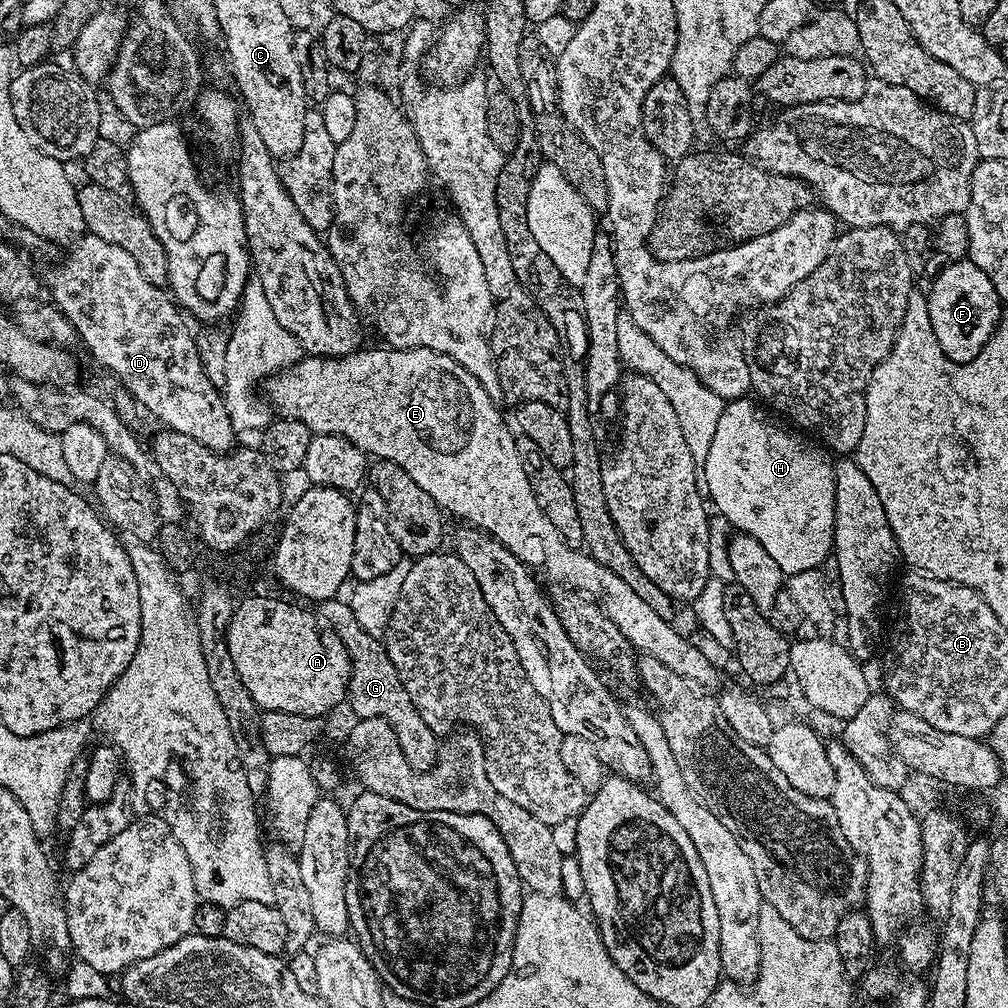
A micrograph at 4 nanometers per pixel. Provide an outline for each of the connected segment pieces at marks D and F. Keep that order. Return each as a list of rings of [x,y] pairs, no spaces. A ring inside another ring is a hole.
[[[88,232],[83,236],[77,237],[76,240],[69,245],[69,248],[70,250],[64,260],[49,272],[48,280],[46,276],[46,288],[47,291],[48,288],[50,290],[52,296],[50,298],[54,306],[65,315],[76,330],[79,341],[82,344],[83,342],[86,344],[89,352],[100,365],[104,366],[120,380],[119,385],[129,392],[139,407],[145,413],[146,411],[150,412],[158,421],[163,423],[161,424],[163,427],[166,427],[171,432],[185,434],[186,437],[194,438],[196,442],[202,443],[202,446],[206,446],[206,448],[212,452],[221,454],[230,452],[236,444],[236,442],[234,442],[236,431],[230,422],[230,416],[226,413],[223,393],[221,389],[210,382],[209,376],[202,366],[201,359],[198,357],[195,335],[182,320],[183,315],[180,313],[179,307],[173,302],[173,299],[167,294],[167,291],[161,285],[150,282],[146,276],[142,274],[142,270],[139,270],[138,262],[136,262],[126,250],[123,250],[122,246],[117,246],[112,242],[106,242],[105,239],[98,238],[96,235]]]
[[[965,258],[943,268],[931,284],[932,289],[927,289],[926,295],[930,326],[934,330],[934,338],[938,338],[938,346],[942,346],[946,358],[954,362],[970,362],[988,345],[1000,324],[1002,301],[994,290],[994,282],[990,282],[990,278],[986,278],[972,260]]]

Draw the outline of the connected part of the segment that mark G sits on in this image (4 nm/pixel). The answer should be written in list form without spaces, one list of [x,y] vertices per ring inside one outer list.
[[[333,598],[319,601],[318,608],[320,608],[319,619],[342,642],[352,667],[352,673],[348,679],[346,704],[352,707],[353,717],[356,720],[384,719],[393,728],[402,754],[413,767],[431,768],[436,763],[438,736],[422,720],[409,695],[406,694],[406,689],[402,686],[397,671],[394,670],[394,662],[390,662],[383,643],[377,637],[366,634],[366,630],[362,630],[358,618],[354,618],[351,603],[344,601],[343,604],[340,598]]]

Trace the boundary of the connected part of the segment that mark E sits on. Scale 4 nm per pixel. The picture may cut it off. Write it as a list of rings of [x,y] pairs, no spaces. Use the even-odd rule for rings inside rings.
[[[364,346],[355,352],[351,352],[349,356],[305,355],[291,368],[285,368],[283,372],[278,372],[275,376],[269,376],[266,381],[266,389],[268,388],[268,396],[272,399],[273,405],[271,404],[271,407],[274,412],[274,407],[276,407],[275,415],[286,419],[297,419],[298,422],[305,423],[313,434],[334,434],[335,436],[346,438],[351,444],[358,446],[358,450],[362,450],[369,457],[377,460],[389,460],[398,466],[402,466],[402,470],[406,470],[406,474],[410,474],[410,478],[414,478],[414,482],[418,482],[418,486],[422,486],[422,490],[426,490],[426,494],[430,494],[430,498],[434,498],[436,505],[447,513],[449,517],[451,517],[450,515],[457,516],[460,522],[467,522],[471,527],[478,528],[481,532],[487,532],[492,539],[497,540],[502,546],[506,546],[506,550],[510,550],[510,554],[514,554],[514,558],[518,558],[518,562],[522,562],[529,570],[535,570],[541,577],[544,575],[546,579],[553,580],[556,584],[564,584],[560,586],[565,589],[579,592],[599,601],[600,609],[618,626],[618,630],[631,642],[633,649],[637,653],[650,658],[658,658],[658,662],[662,662],[662,666],[674,670],[674,674],[682,674],[682,678],[690,678],[699,684],[712,686],[712,683],[716,680],[716,668],[708,661],[707,654],[698,645],[691,644],[684,636],[679,636],[671,628],[673,625],[669,621],[660,618],[653,610],[650,610],[649,606],[646,606],[646,603],[642,602],[642,599],[638,598],[638,595],[630,590],[630,586],[626,586],[626,582],[622,582],[622,578],[618,578],[618,574],[606,570],[606,566],[602,566],[593,556],[588,555],[587,551],[571,548],[562,538],[562,534],[558,534],[558,530],[554,530],[554,525],[546,518],[542,506],[538,506],[538,498],[534,498],[534,490],[530,490],[530,478],[526,478],[526,470],[522,470],[522,458],[518,458],[518,446],[516,445],[516,436],[513,429],[511,427],[508,429],[504,425],[504,416],[496,409],[498,407],[497,401],[492,400],[490,394],[486,394],[486,390],[480,385],[478,378],[474,378],[474,374],[470,374],[470,370],[463,368],[454,358],[429,348],[379,347],[367,348],[367,346]]]

